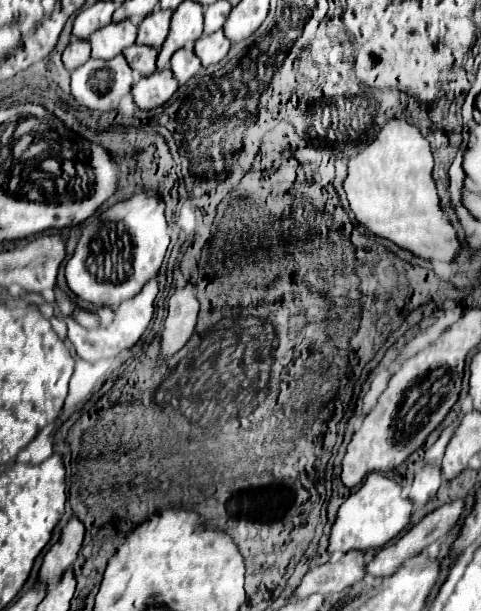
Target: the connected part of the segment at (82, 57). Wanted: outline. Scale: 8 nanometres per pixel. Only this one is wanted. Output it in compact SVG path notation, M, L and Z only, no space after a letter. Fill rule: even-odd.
M70 39L70 45L62 53L62 61L68 71L74 71L76 67L84 65L90 59L90 43L84 39Z

